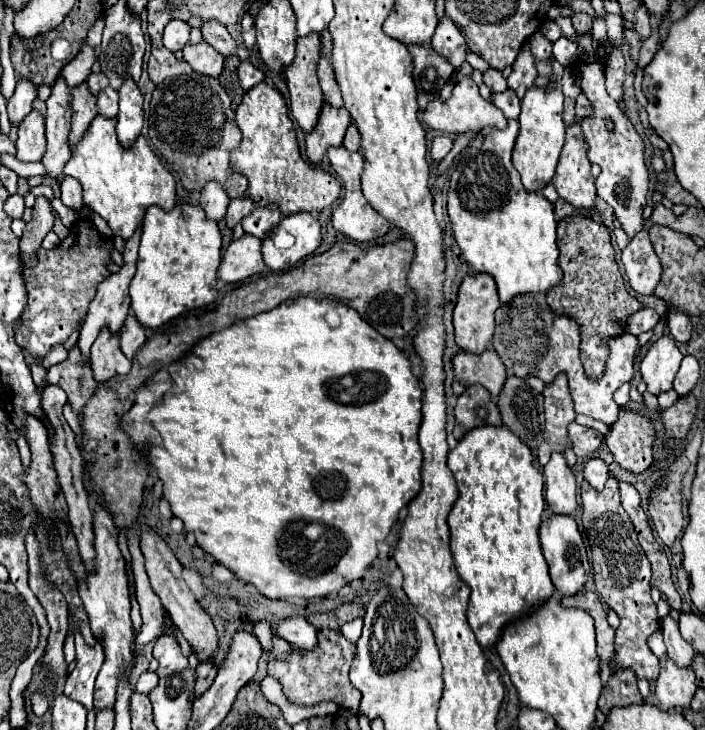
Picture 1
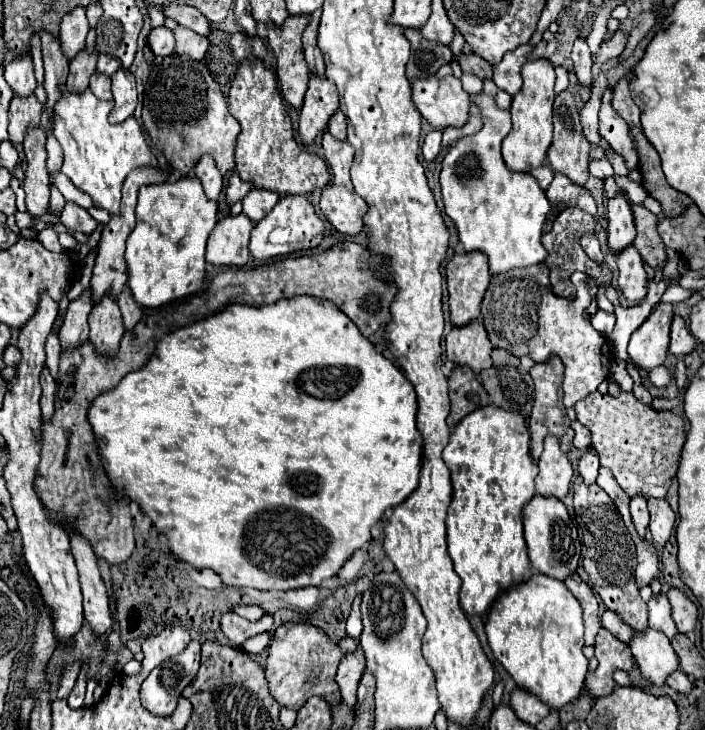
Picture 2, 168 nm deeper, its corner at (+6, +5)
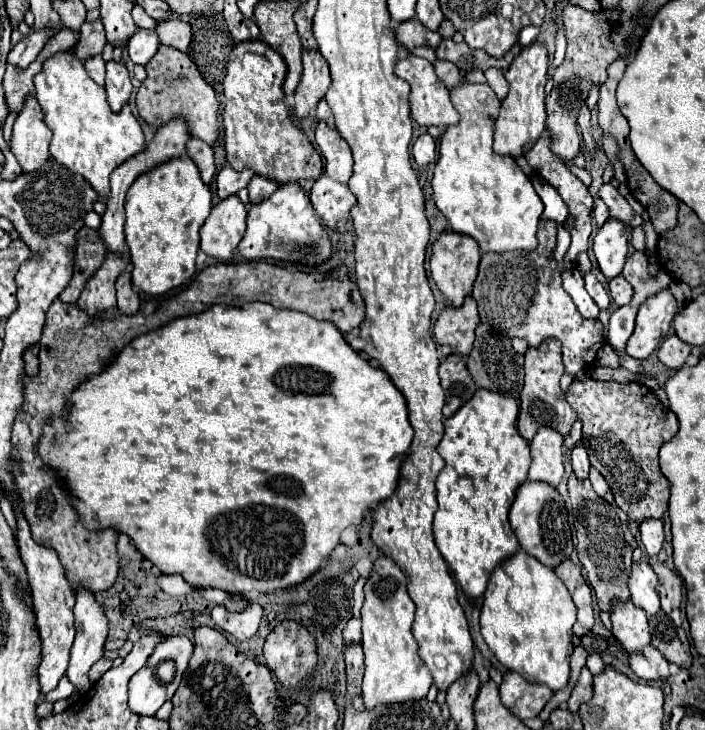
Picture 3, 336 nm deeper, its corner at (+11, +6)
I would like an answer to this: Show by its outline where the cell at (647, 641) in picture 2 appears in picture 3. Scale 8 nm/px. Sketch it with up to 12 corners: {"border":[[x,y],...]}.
{"border":[[613,600],[611,632],[627,652],[651,644],[645,610]]}

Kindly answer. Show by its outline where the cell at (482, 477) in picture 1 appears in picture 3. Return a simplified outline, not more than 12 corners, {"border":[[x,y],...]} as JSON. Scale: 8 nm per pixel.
{"border":[[517,400],[445,418],[435,544],[469,598],[517,552]]}

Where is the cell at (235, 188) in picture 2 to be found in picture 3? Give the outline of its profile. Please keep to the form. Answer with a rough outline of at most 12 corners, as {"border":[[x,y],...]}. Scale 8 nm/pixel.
{"border":[[223,166],[217,174],[217,196],[237,194],[253,178],[253,170]]}

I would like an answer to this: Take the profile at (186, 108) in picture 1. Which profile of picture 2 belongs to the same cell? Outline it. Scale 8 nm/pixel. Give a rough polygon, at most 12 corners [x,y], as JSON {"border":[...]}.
{"border":[[164,57],[142,117],[180,177],[234,171],[240,123],[204,63]]}

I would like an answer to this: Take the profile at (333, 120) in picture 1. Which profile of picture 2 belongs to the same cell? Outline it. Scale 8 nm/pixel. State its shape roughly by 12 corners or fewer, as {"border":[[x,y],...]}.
{"border":[[310,77],[300,137],[312,145],[340,101],[328,79]]}

